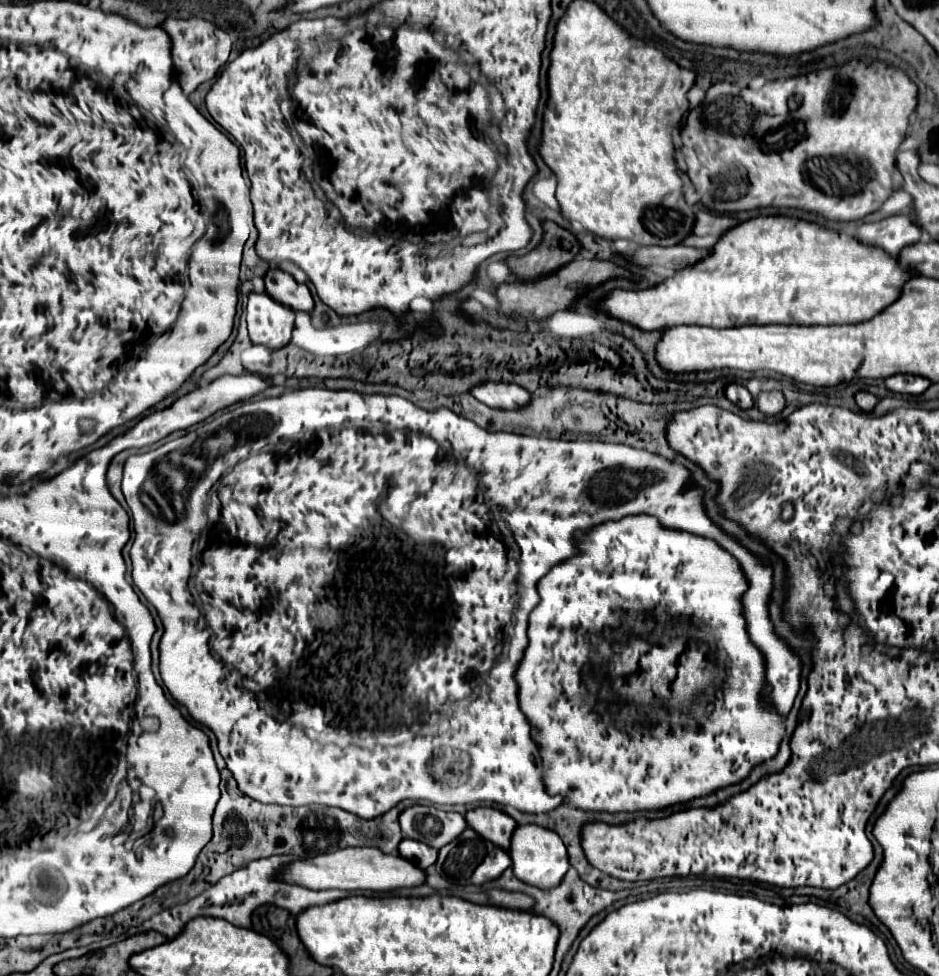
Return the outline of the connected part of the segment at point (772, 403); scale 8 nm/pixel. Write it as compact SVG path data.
M767 391L767 393L759 393L755 405L759 407L761 413L773 417L777 413L781 413L785 409L785 397L781 391Z

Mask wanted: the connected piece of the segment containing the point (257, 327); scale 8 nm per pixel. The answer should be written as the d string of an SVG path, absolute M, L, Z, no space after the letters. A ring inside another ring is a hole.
M249 293L247 327L253 343L281 349L291 341L295 311L267 293Z

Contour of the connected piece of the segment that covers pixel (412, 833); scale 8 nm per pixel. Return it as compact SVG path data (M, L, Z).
M413 805L405 809L399 815L399 823L405 837L433 845L435 849L441 849L467 829L461 813L447 813L433 805Z

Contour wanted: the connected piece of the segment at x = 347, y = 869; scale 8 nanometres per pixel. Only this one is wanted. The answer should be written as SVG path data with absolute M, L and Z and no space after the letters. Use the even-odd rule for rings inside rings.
M347 847L335 853L317 855L305 861L295 861L283 871L285 881L297 881L309 889L371 889L371 891L393 891L403 887L419 887L427 883L427 873L407 861L405 857L391 853L385 855L375 847Z

